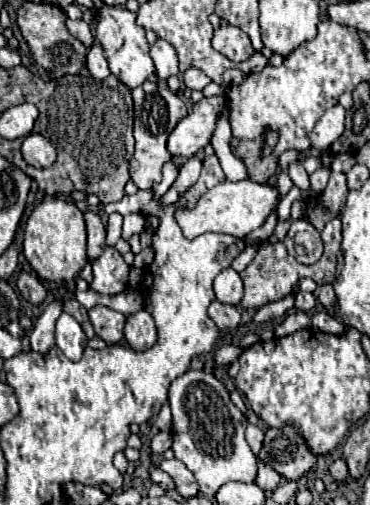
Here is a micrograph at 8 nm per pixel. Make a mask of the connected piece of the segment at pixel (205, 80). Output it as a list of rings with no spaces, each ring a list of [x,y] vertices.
[[[190,69],[190,71],[184,75],[184,79],[186,79],[186,85],[188,85],[190,89],[196,89],[196,91],[202,91],[202,89],[210,83],[210,77],[208,77],[204,71],[198,71],[198,69]]]

